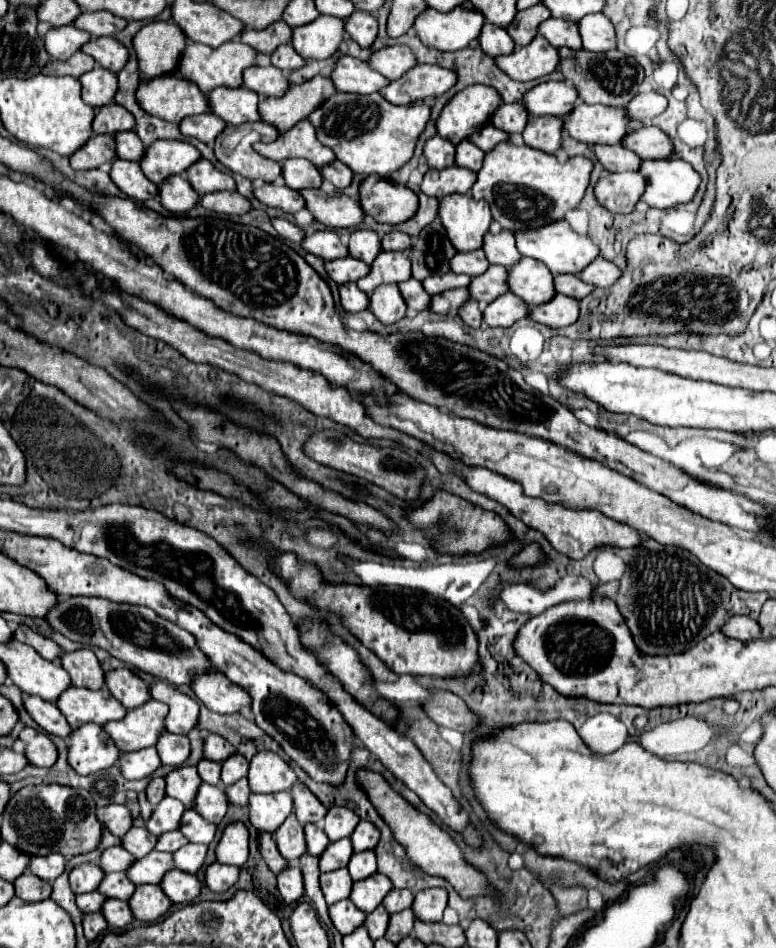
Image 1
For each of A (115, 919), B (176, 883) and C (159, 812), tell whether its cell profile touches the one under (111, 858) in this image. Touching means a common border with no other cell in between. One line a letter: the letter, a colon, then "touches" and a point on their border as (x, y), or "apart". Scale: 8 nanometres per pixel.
A: apart
B: apart
C: apart

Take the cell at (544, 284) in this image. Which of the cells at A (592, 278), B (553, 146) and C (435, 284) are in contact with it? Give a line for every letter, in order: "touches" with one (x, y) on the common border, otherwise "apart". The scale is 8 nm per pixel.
A: apart
B: apart
C: apart

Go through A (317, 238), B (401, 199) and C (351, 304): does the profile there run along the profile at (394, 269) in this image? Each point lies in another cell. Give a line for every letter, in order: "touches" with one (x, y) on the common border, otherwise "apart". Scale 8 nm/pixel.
A: apart
B: apart
C: touches (360, 289)

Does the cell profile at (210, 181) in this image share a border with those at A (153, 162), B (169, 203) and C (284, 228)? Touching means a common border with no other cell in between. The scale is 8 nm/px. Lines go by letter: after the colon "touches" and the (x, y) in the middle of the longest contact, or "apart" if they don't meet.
A: touches (190, 165)
B: touches (191, 185)
C: apart

